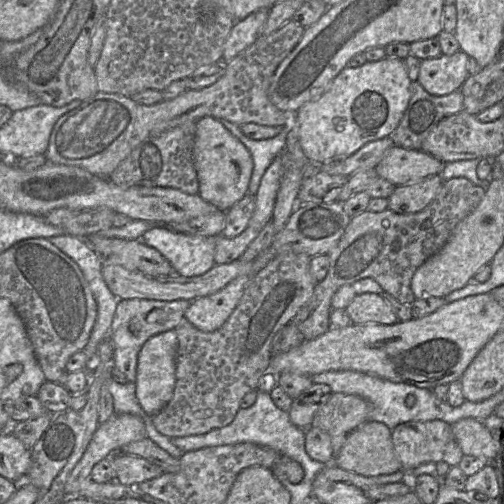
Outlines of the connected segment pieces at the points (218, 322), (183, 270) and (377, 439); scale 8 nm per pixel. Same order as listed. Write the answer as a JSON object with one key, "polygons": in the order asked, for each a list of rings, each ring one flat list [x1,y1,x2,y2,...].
{"polygons":[[[239,276,218,292,191,301,185,318,203,332,219,329,232,314,253,276]],[[150,223,141,241,158,250,183,277,203,275,215,265,217,236,190,235]],[[364,422,347,436,332,464,364,477,389,475,402,470,402,464,395,453,391,431,384,423]]]}

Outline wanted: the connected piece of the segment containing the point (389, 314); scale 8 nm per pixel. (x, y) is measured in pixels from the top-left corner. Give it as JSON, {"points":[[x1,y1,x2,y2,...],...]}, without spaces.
{"points":[[376,293,356,294,345,310,351,318,352,323,357,325,391,325,399,321,388,302,382,295]]}

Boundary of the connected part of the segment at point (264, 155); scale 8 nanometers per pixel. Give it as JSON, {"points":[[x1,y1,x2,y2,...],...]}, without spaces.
{"points":[[218,119,229,132,248,149,253,160,253,171,248,185,248,193,254,195,260,186,261,178,272,161,284,151,288,128,283,127,276,136,263,140,246,137,237,126,225,119]]}

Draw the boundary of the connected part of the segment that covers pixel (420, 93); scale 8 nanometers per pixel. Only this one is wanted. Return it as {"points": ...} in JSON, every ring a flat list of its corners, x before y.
{"points":[[413,81,410,83,408,106,389,137,396,146,421,150,422,142,440,120,462,110,463,95,460,90,435,96]]}

